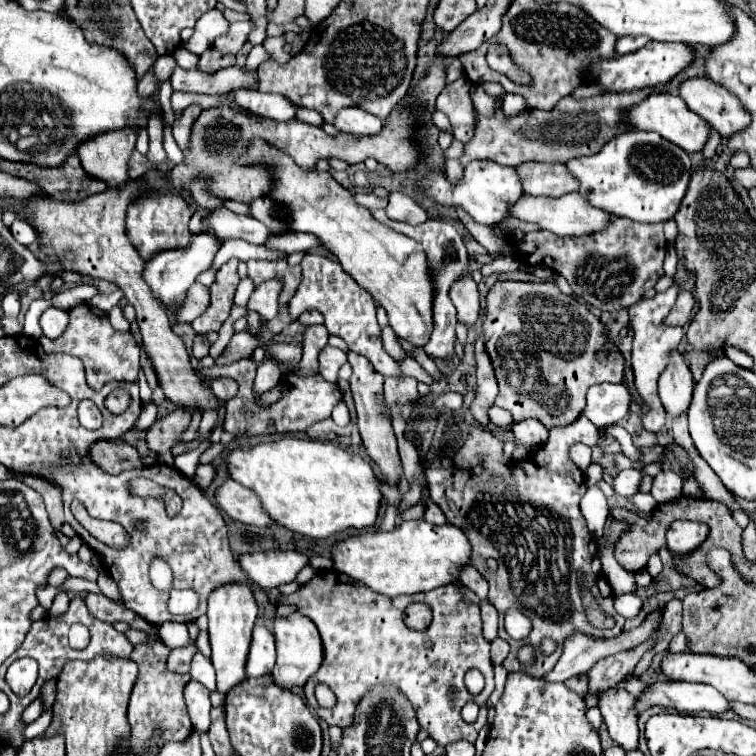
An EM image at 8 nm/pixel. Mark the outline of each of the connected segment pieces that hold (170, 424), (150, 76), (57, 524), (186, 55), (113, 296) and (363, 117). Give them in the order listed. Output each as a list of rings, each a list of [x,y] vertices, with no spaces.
[[[177,407],[173,413],[165,415],[163,419],[157,419],[147,431],[145,431],[145,441],[147,447],[157,453],[159,457],[169,455],[171,447],[177,443],[179,435],[189,427],[191,423],[191,413]]]
[[[151,69],[151,71],[147,71],[145,77],[139,81],[139,95],[141,95],[141,97],[149,97],[149,95],[153,95],[157,89],[159,89],[157,77],[155,77],[155,73],[153,73],[153,69]]]
[[[19,475],[19,477],[43,497],[51,525],[55,527],[55,531],[60,531],[69,538],[74,537],[76,535],[74,529],[63,519],[63,513],[61,513],[61,489],[57,489],[51,483],[37,479],[37,477],[29,477],[29,475]]]
[[[181,47],[174,51],[174,57],[177,65],[185,70],[196,68],[199,61],[199,56]]]
[[[115,289],[113,293],[107,293],[107,295],[95,295],[91,301],[89,301],[89,305],[91,307],[97,307],[97,309],[101,309],[101,311],[111,311],[119,301],[123,299],[123,291],[121,289]]]
[[[347,107],[335,115],[333,127],[341,133],[351,133],[351,135],[375,135],[377,131],[381,131],[383,125],[375,115],[365,113],[357,107]]]

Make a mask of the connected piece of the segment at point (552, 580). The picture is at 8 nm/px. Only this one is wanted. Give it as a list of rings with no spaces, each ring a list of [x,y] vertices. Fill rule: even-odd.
[[[583,415],[571,425],[553,427],[553,431],[549,431],[549,439],[537,451],[529,453],[525,459],[513,461],[513,485],[503,477],[491,477],[487,471],[481,475],[459,467],[437,467],[427,471],[431,499],[441,507],[451,525],[457,525],[465,531],[473,545],[473,567],[477,553],[477,571],[489,583],[487,599],[499,613],[499,637],[511,645],[511,651],[503,661],[507,671],[523,669],[531,677],[540,679],[556,665],[563,641],[569,639],[569,635],[583,633],[591,635],[593,639],[613,639],[623,629],[625,619],[613,609],[613,591],[597,559],[597,541],[589,533],[585,517],[579,509],[581,497],[587,491],[583,483],[583,471],[579,471],[569,457],[571,445],[595,445],[599,437],[599,429]],[[487,559],[495,559],[497,569],[489,569]],[[577,569],[585,571],[587,587],[599,605],[615,617],[615,627],[611,631],[601,631],[587,623],[577,585]],[[509,607],[517,607],[533,623],[531,635],[523,641],[513,641],[503,629],[503,615]],[[545,635],[559,643],[551,656],[542,655],[540,646],[537,649],[541,637]],[[523,645],[535,647],[533,665],[523,665],[517,659],[517,651]]]

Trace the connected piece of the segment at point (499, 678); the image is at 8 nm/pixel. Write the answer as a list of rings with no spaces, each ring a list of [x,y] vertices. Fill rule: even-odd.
[[[497,665],[495,667],[495,691],[491,693],[491,697],[489,697],[489,707],[493,707],[497,701],[499,701],[499,697],[503,695],[503,687],[505,687],[505,679],[507,679],[507,671],[501,667],[501,665]]]

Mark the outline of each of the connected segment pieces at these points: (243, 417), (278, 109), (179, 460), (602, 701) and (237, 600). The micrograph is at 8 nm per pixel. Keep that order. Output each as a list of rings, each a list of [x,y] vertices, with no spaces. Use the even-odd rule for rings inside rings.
[[[241,359],[231,365],[213,365],[213,367],[199,369],[199,375],[205,381],[229,377],[239,383],[237,395],[231,401],[227,401],[227,417],[223,423],[223,431],[231,433],[235,439],[239,439],[241,435],[259,437],[259,435],[305,431],[313,423],[327,419],[331,415],[331,409],[341,401],[341,391],[337,387],[337,383],[327,383],[325,379],[313,379],[313,377],[297,377],[295,373],[289,373],[281,381],[281,389],[283,389],[281,401],[263,409],[263,407],[259,407],[259,397],[253,393],[255,369],[257,369],[257,365],[251,359]]]
[[[237,91],[233,99],[247,111],[273,121],[289,121],[295,117],[295,105],[277,93],[259,93],[259,91]]]
[[[210,438],[201,441],[201,445],[199,445],[197,449],[193,449],[193,451],[189,451],[189,453],[183,453],[183,455],[177,455],[177,457],[175,457],[175,467],[177,467],[183,475],[187,475],[189,479],[193,479],[195,469],[197,469],[197,465],[199,465],[199,457],[201,457],[201,453],[205,453],[205,451],[209,449],[209,445],[211,445]]]
[[[633,677],[599,695],[599,709],[607,731],[611,739],[619,743],[619,747],[623,747],[625,751],[637,749],[639,729],[637,715],[633,715],[633,703],[637,703],[637,695],[641,695],[645,687],[645,681]]]
[[[227,583],[227,587],[217,587],[207,599],[209,617],[209,639],[211,639],[211,661],[217,673],[217,691],[227,693],[233,685],[245,679],[245,661],[251,643],[251,631],[257,617],[257,603],[251,589],[245,583]]]

